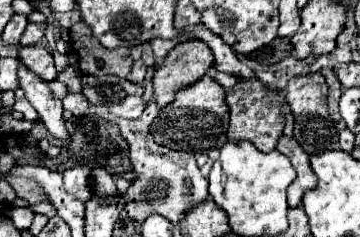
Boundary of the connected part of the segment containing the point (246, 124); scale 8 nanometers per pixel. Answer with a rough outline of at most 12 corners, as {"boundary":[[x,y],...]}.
{"boundary":[[258,79],[228,93],[228,139],[274,151],[284,131],[284,93]]}

